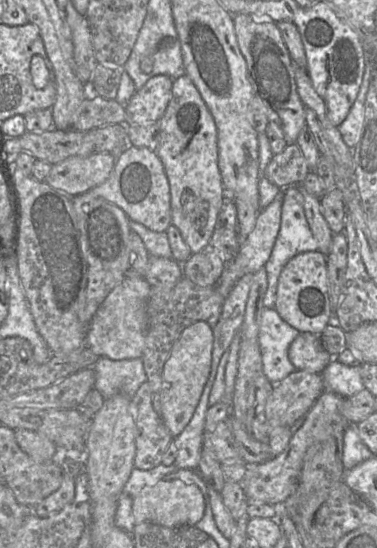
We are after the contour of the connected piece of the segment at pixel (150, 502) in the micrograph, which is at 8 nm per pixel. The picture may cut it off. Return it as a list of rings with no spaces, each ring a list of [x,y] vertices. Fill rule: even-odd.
[[[180,480],[159,481],[157,484],[143,488],[132,501],[132,513],[137,524],[155,523],[164,527],[195,526],[205,514],[209,499],[206,499],[198,487],[185,484]]]

